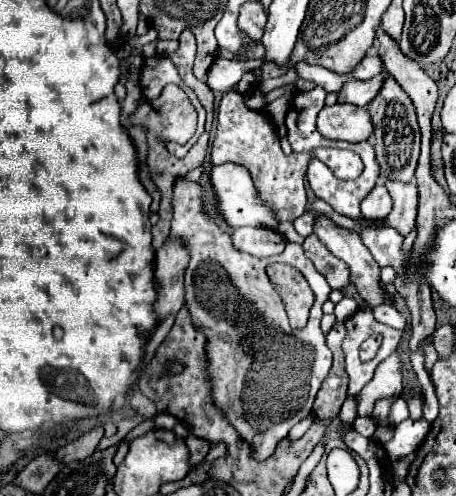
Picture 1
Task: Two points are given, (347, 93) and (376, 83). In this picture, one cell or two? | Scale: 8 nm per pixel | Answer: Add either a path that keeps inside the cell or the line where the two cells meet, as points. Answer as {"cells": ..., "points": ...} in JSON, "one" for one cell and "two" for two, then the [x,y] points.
{"cells":"one","points":[[361,89]]}

